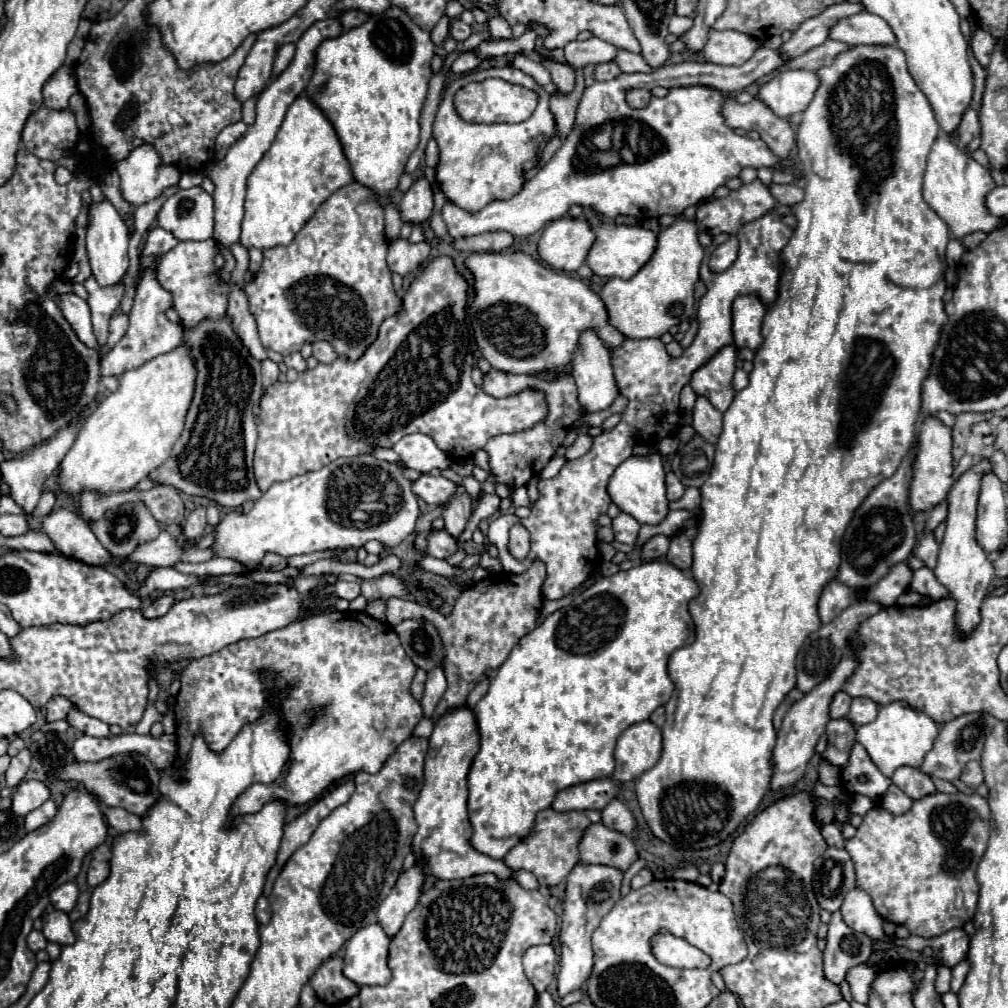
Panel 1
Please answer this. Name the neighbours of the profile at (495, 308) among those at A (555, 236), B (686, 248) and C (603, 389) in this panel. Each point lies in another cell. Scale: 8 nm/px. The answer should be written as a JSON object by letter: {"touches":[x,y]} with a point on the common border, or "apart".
{"A":{"touches":[553,267]},"B":{"touches":[607,315]},"C":{"touches":[578,340]}}

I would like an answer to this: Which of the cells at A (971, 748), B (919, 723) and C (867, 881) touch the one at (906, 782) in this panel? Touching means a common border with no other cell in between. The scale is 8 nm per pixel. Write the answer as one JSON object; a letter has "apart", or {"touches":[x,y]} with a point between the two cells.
{"A":{"touches":[925,773]},"B":{"touches":[904,765]},"C":{"touches":[925,795]}}

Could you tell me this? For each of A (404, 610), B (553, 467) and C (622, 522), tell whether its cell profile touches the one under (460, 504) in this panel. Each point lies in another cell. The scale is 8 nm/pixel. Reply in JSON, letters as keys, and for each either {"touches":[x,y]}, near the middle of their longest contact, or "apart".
{"A":"apart","B":"apart","C":"apart"}

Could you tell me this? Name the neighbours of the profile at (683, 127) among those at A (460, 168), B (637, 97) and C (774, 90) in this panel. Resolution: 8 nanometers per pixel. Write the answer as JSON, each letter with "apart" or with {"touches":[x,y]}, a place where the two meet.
{"A":{"touches":[487,203]},"B":{"touches":[633,107]},"C":"apart"}

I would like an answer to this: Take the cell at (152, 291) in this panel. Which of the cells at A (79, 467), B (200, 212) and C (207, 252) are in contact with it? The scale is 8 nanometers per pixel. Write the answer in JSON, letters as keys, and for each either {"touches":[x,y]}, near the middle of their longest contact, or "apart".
{"A":{"touches":[149,359]},"B":{"touches":[170,232]},"C":{"touches":[156,276]}}

